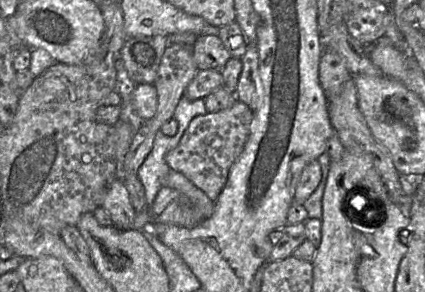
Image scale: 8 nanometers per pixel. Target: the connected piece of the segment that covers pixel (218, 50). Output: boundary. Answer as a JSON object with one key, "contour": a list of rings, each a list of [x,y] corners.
{"contour":[[[217,34],[197,37],[192,45],[193,59],[198,70],[218,70],[221,72],[230,54]]]}

